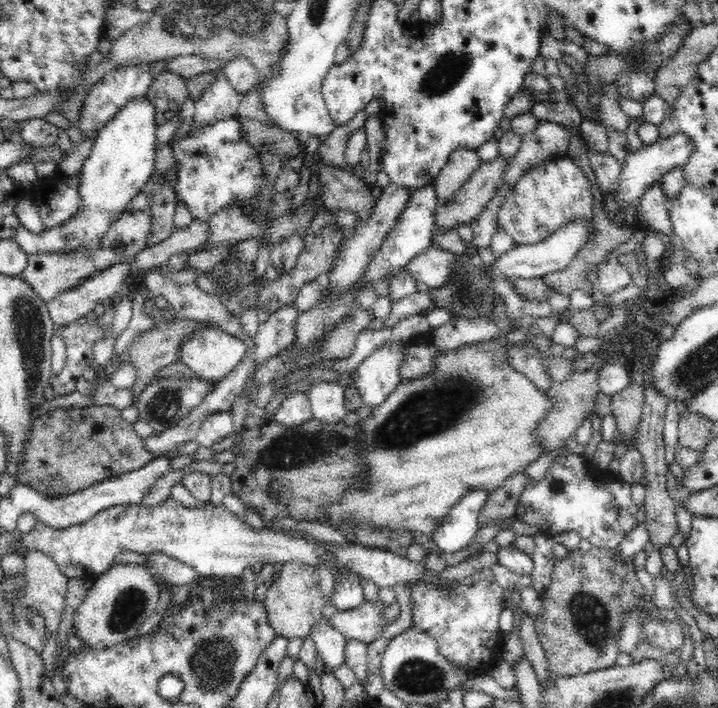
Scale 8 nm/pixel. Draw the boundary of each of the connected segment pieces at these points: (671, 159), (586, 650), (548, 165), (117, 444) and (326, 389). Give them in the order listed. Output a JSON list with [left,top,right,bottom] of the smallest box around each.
[[606,133,696,216],[534,546,643,676],[498,154,594,244],[17,406,158,498],[306,382,347,425]]

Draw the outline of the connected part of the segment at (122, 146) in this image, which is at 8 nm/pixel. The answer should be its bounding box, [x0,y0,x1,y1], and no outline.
[15,97,156,254]

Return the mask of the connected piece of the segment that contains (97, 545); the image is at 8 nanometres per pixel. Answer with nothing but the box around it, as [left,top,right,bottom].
[20,496,458,599]

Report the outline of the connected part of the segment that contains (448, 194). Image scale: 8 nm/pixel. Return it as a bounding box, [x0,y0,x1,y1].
[434,149,481,204]

